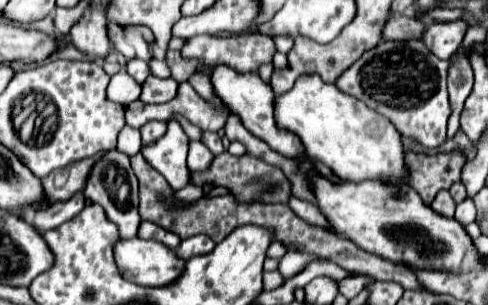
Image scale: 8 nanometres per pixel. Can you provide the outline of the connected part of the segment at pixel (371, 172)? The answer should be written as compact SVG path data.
M315 72L301 74L289 92L275 96L275 122L279 128L299 136L309 158L331 166L347 182L381 178L401 184L401 176L407 174L401 134L391 122L355 96L343 94L335 84L325 84Z

